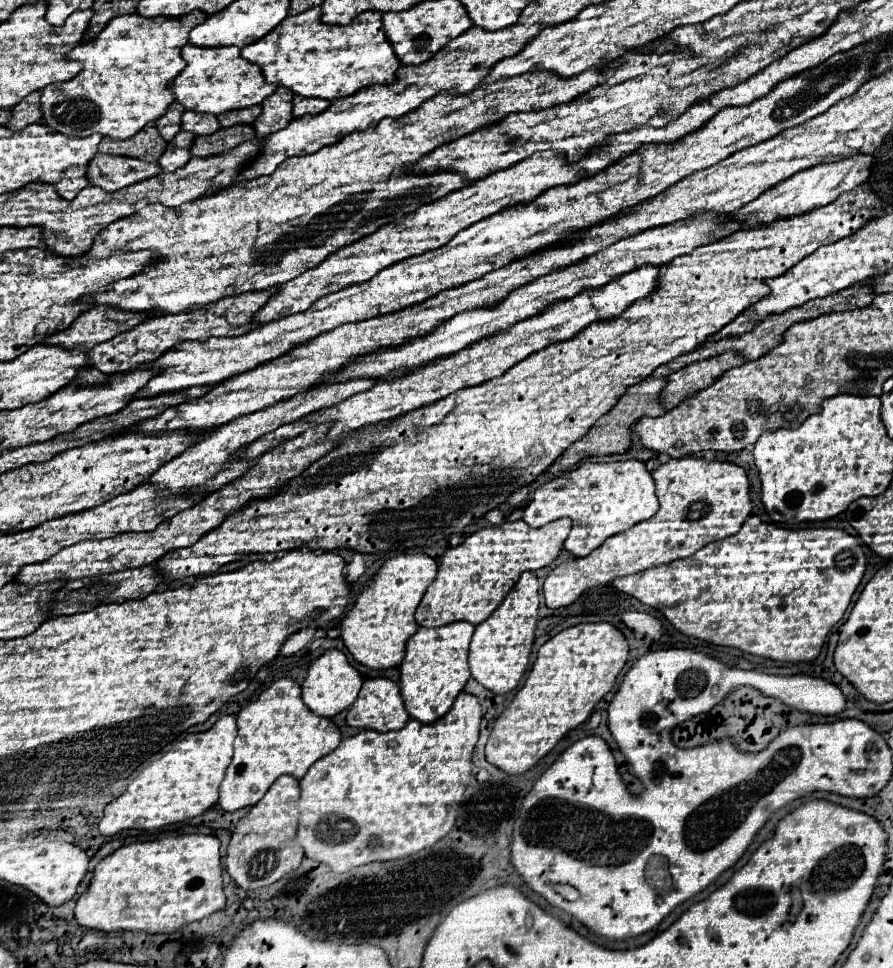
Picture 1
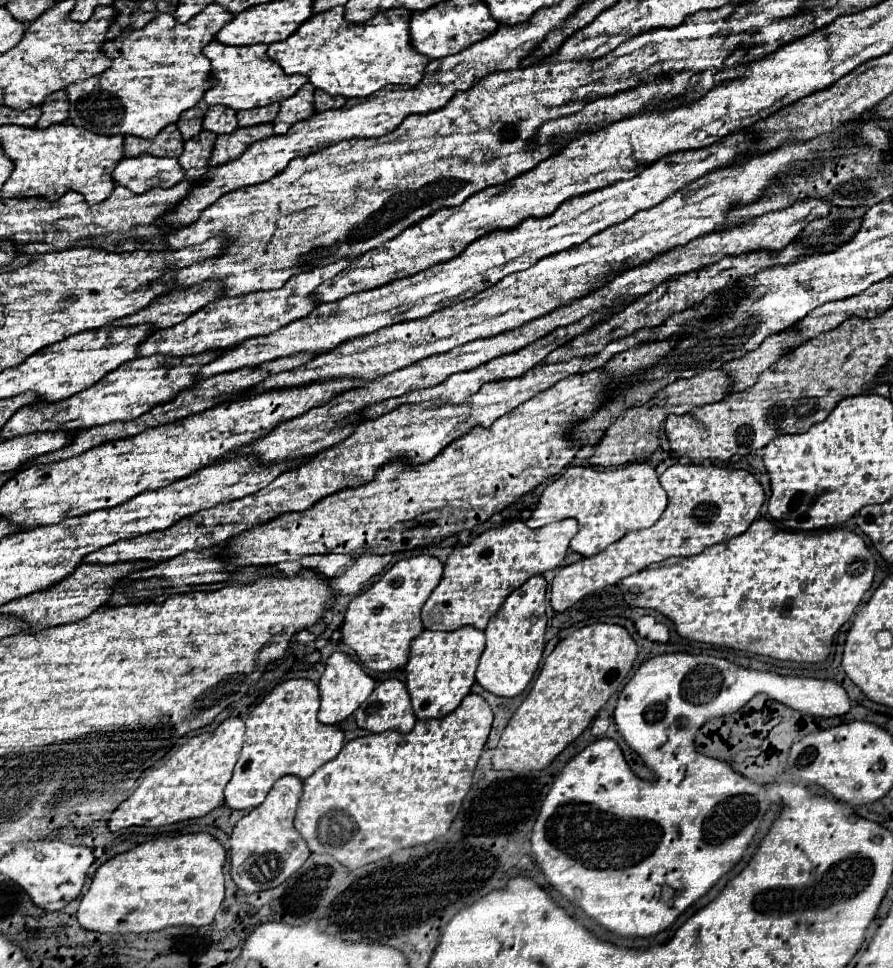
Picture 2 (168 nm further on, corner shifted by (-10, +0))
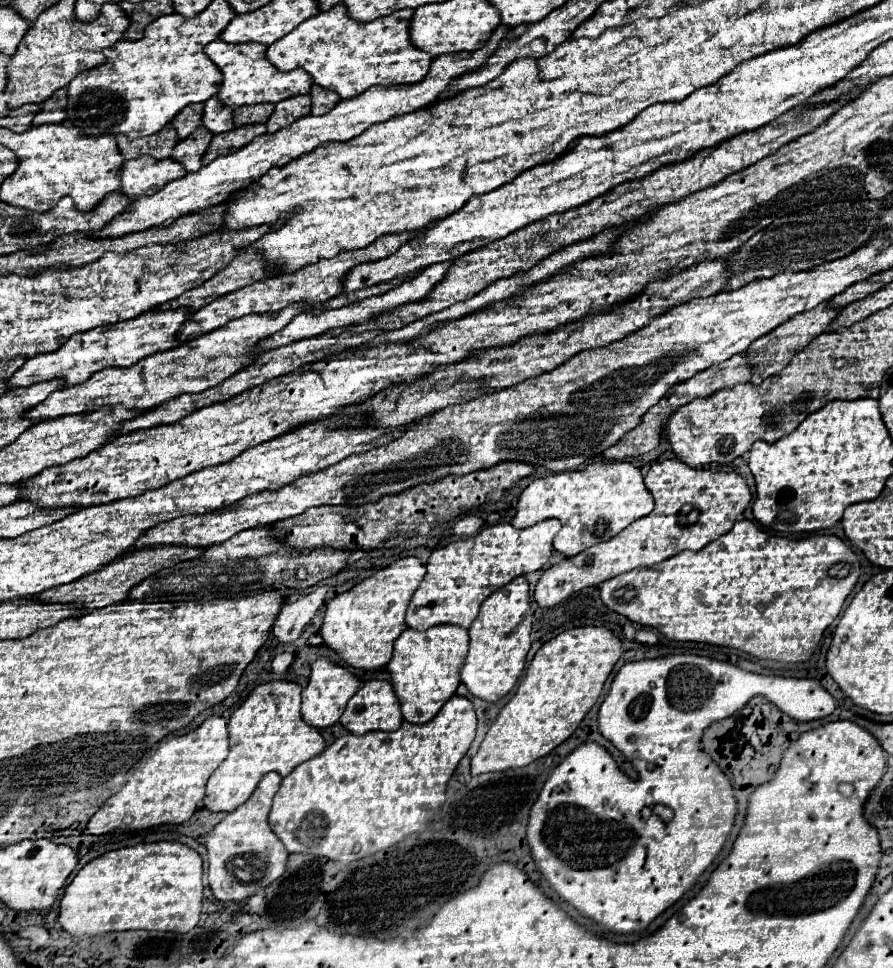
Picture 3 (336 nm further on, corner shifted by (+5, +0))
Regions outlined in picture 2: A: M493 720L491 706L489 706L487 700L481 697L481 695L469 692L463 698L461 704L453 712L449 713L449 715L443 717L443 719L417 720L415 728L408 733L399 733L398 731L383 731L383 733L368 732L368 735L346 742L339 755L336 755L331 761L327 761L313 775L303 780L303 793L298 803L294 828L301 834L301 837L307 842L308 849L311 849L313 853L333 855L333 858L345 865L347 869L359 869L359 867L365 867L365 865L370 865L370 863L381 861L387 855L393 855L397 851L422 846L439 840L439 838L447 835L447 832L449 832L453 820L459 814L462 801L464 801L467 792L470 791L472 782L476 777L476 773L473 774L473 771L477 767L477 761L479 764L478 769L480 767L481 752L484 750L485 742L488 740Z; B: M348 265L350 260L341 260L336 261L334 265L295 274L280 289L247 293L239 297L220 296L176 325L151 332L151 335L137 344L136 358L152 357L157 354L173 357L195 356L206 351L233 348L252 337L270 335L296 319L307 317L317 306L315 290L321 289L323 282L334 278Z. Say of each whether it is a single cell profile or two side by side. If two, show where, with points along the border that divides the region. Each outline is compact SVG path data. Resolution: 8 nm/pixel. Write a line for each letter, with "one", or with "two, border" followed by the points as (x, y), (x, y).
A: one
B: one

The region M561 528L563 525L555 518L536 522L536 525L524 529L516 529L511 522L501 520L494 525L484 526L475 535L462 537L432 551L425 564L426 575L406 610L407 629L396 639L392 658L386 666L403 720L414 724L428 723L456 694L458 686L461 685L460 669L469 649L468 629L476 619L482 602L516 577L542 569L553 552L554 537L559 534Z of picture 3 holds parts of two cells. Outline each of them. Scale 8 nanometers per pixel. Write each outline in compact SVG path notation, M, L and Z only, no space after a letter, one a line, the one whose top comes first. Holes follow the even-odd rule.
M555 518L536 522L532 527L516 529L511 522L484 526L478 533L442 548L429 555L426 575L414 592L406 610L407 628L418 631L442 624L469 629L476 619L482 602L500 587L518 576L542 569L553 552L553 540L563 525Z
M442 624L418 631L407 628L396 639L393 655L386 666L390 684L398 699L403 720L414 724L431 721L461 685L460 669L469 649L468 630Z

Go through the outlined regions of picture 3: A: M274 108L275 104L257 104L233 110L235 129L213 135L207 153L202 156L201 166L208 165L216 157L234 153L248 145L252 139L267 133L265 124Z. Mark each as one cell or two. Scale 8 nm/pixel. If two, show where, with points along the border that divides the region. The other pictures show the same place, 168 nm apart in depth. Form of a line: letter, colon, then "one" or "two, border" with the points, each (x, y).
A: two, border (264, 124), (249, 123), (235, 128)

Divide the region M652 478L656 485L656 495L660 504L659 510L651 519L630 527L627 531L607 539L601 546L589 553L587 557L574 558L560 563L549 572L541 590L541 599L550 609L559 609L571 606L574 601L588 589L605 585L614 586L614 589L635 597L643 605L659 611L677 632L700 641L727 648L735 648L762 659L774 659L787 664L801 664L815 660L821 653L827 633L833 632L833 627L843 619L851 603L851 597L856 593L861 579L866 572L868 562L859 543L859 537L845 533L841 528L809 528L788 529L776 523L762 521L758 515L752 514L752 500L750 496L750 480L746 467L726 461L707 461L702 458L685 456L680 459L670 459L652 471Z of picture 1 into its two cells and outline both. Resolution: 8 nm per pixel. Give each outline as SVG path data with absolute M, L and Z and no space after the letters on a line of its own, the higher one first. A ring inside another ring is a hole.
M685 456L670 459L652 471L659 510L651 519L607 539L587 557L560 563L549 572L541 599L550 609L571 606L588 589L610 585L614 579L691 557L704 545L738 533L752 514L746 467L726 461Z
M751 514L745 519L743 526L738 533L704 545L702 549L696 551L691 557L676 559L672 563L666 563L661 566L651 567L640 573L632 573L614 579L612 586L617 591L630 595L638 599L643 605L647 605L656 611L659 611L662 617L665 617L667 623L670 623L677 632L682 633L700 641L715 644L727 648L735 648L762 659L774 659L775 661L785 662L787 664L801 664L815 660L821 653L823 643L827 633L833 632L833 627L843 619L851 603L851 597L856 593L861 579L866 572L868 562L863 553L863 548L859 543L859 537L845 533L841 528L809 528L809 529L788 529L779 526L776 523L762 521L758 515Z

